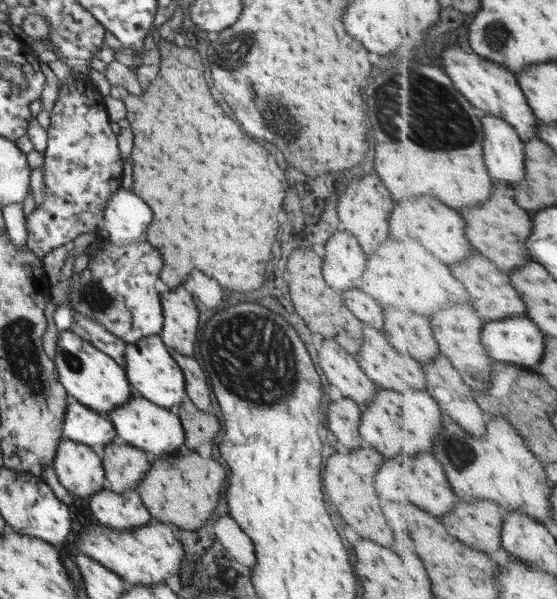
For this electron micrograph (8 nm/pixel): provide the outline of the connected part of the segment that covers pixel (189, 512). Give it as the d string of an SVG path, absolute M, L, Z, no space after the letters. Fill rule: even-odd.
M182 444L182 448L170 457L150 459L150 468L146 470L144 478L138 482L134 490L138 493L146 510L156 521L170 525L174 529L178 527L181 530L194 532L214 514L221 498L220 492L224 490L224 484L226 484L224 480L226 480L226 472L218 462L214 462L210 456L203 458L198 452L187 450Z

